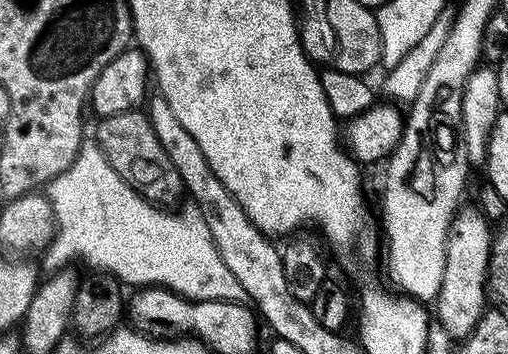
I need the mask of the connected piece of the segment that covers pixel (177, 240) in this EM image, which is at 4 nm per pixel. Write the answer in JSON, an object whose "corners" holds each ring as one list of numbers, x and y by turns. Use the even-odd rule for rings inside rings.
{"corners":[[81,145,74,164,48,183,46,195,56,218,56,232,42,254,48,272,80,261,93,271,112,274,128,288,163,286,192,302,245,301,242,284,218,256,214,236,210,236,200,209,195,204,181,205,177,214,171,214,171,209,147,202,110,168,95,145]]}

